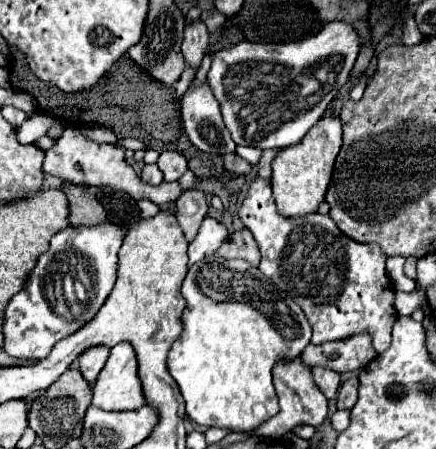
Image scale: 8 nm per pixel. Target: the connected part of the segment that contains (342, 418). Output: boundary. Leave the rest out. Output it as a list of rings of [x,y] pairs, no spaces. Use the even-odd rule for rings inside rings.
[[[337,410],[335,414],[333,414],[333,428],[337,430],[337,432],[343,432],[347,426],[349,426],[349,410]]]

